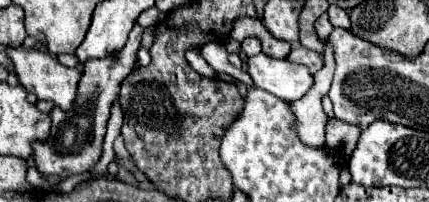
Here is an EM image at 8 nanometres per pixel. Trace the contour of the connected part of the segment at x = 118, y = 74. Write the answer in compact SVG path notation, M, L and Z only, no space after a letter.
M135 24L125 48L117 56L89 60L89 64L85 64L83 76L77 86L77 100L73 102L71 112L63 112L57 106L53 108L53 112L51 112L53 124L51 124L49 140L33 144L33 150L35 150L33 158L37 162L37 170L43 176L57 174L61 178L67 178L71 174L89 172L97 164L97 160L101 156L103 136L107 132L107 120L111 116L111 106L119 98L119 84L123 82L125 76L131 74L131 70L137 62L141 34L143 34L143 28L139 24Z

